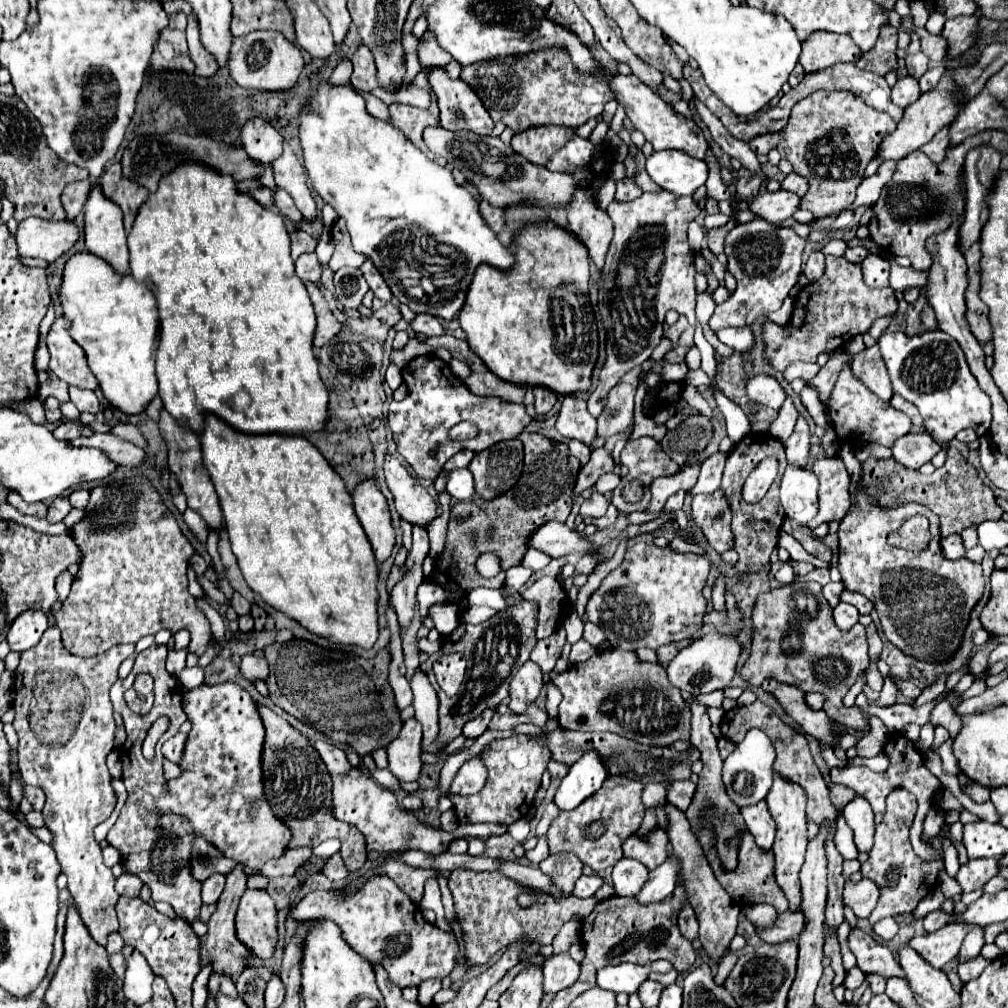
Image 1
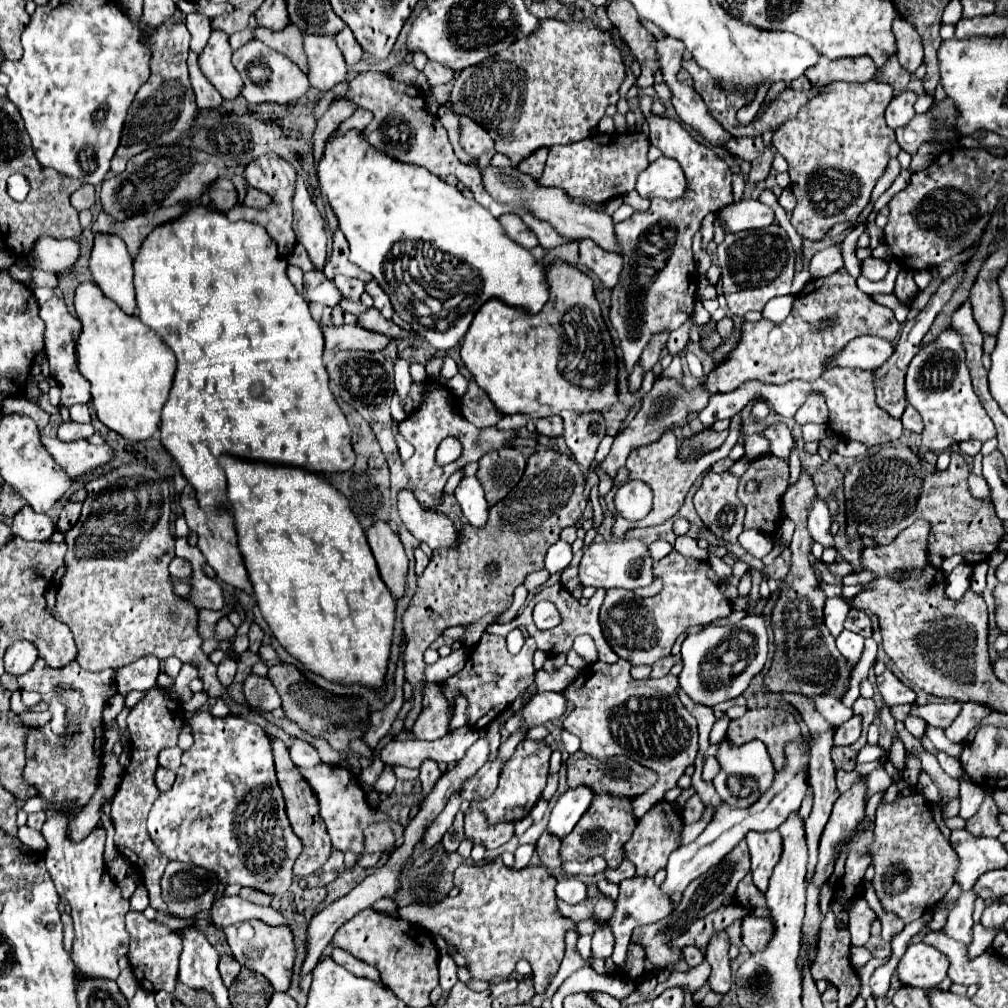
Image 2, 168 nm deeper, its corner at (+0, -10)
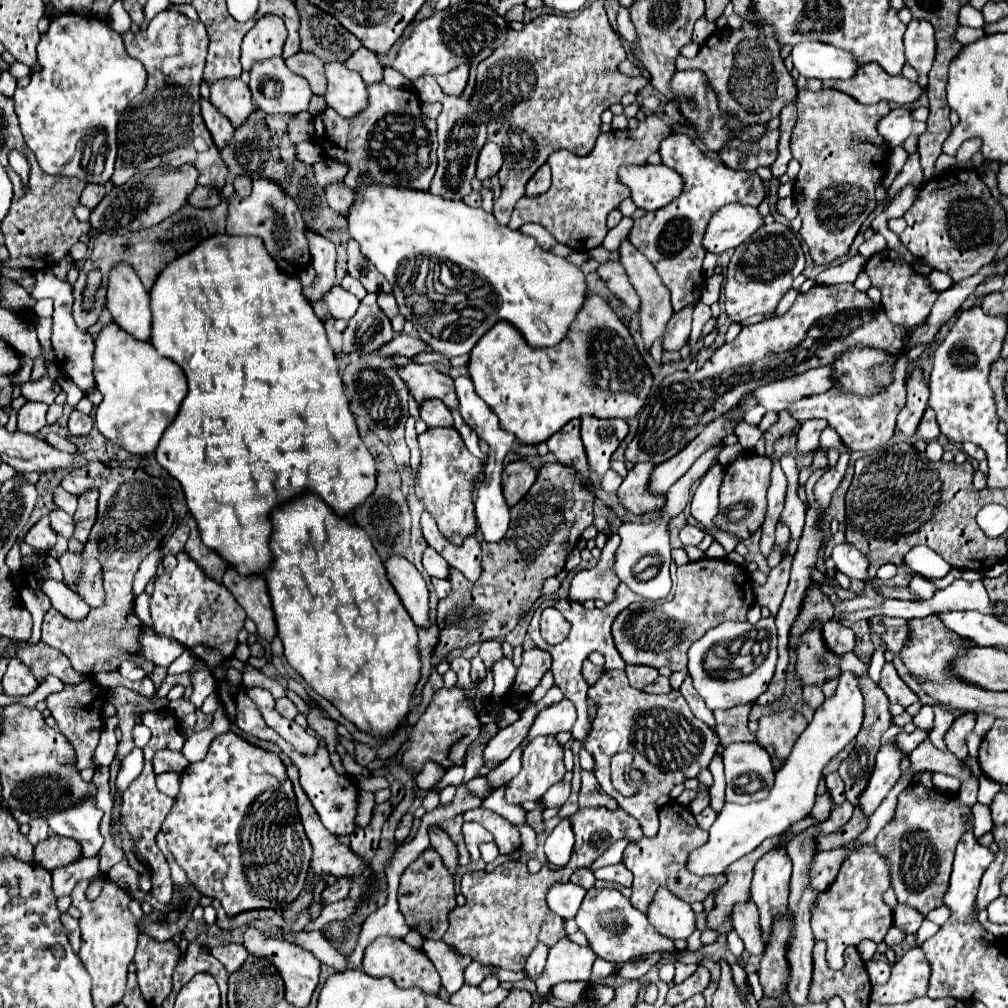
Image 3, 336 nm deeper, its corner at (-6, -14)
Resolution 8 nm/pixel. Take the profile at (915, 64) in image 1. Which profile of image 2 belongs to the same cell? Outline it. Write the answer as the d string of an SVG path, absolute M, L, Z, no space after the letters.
M901 16L893 20L893 34L897 38L897 56L905 70L915 72L923 62L923 44L917 30Z

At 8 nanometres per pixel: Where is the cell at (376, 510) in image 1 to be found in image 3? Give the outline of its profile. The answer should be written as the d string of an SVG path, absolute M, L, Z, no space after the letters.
M391 556L385 562L387 578L393 584L395 592L399 594L405 610L413 618L419 628L429 628L429 590L425 580L421 578L419 570L401 556Z

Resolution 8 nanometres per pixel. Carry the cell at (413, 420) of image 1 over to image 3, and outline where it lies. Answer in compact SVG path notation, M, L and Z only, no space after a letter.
M431 428L419 436L419 446L423 454L417 474L419 498L425 504L427 512L433 514L433 518L437 520L443 536L459 546L467 536L473 536L477 532L473 490L477 486L475 476L481 474L483 462L465 448L455 428Z

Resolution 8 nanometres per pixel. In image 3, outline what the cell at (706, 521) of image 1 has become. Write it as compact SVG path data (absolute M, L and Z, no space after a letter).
M741 452L735 462L725 468L725 478L719 488L719 514L715 518L715 526L721 530L735 532L741 540L755 534L767 512L767 490L771 484L771 466L773 462L767 456L759 456L755 452Z

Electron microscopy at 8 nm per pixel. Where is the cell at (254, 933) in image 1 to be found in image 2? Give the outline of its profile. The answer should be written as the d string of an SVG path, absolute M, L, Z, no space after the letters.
M247 920L247 922L239 922L235 926L225 928L225 936L231 946L233 958L241 966L253 972L261 972L261 976L265 976L271 982L271 986L279 992L285 992L289 988L291 968L293 968L293 958L295 958L295 946L293 946L293 936L291 936L289 926L285 924L269 926L263 920Z

